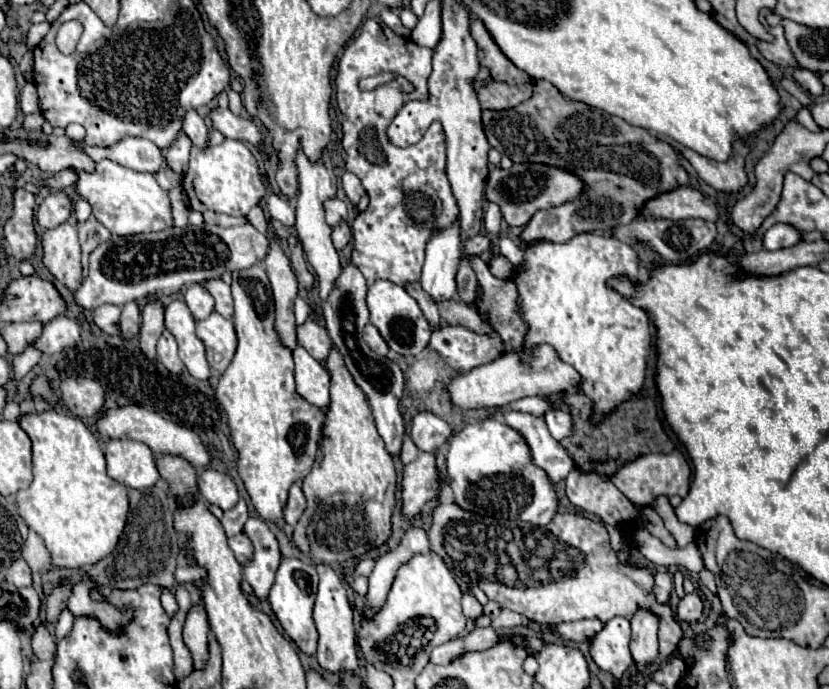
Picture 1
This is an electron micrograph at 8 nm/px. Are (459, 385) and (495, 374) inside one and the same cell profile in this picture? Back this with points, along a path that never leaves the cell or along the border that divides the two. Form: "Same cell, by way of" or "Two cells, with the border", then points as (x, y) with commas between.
Same cell, by way of (462, 381)

